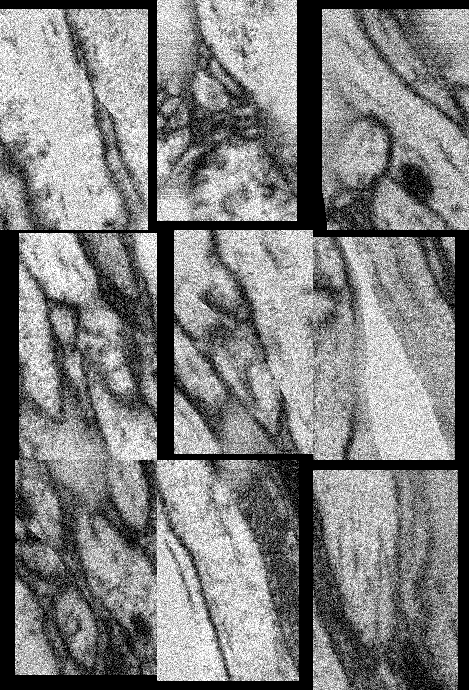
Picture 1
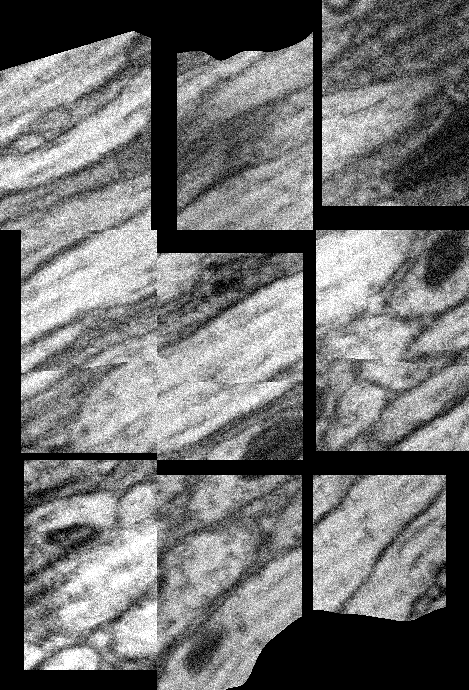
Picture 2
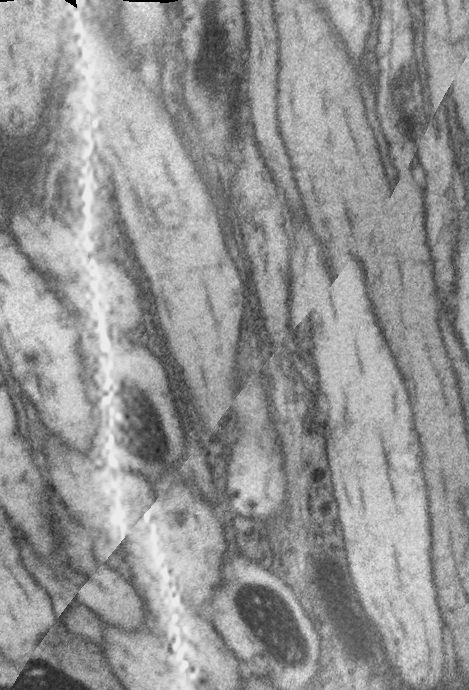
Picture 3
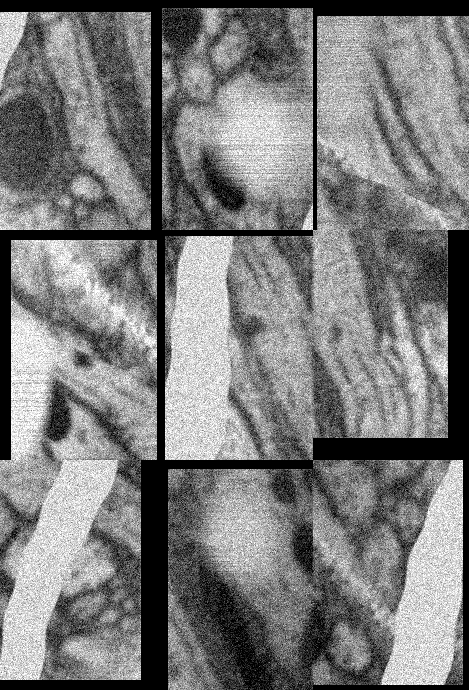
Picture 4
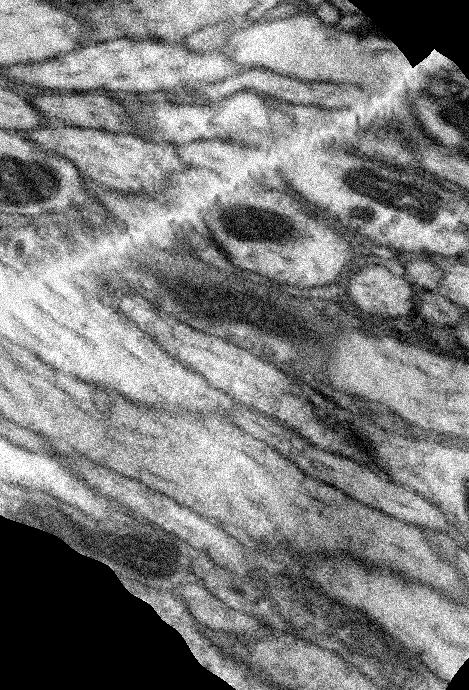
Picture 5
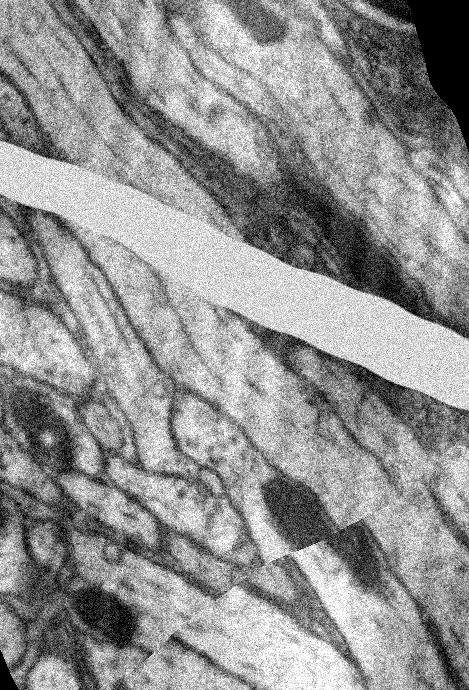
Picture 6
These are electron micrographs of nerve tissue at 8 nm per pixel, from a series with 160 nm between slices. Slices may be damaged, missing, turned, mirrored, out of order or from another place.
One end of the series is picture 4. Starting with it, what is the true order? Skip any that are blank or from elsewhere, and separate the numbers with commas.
4, 6, 1, 2, 3, 5

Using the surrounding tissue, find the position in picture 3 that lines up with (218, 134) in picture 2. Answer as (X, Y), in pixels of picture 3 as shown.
(462, 399)

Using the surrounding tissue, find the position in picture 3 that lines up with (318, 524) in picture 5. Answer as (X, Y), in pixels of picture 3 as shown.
(347, 217)

